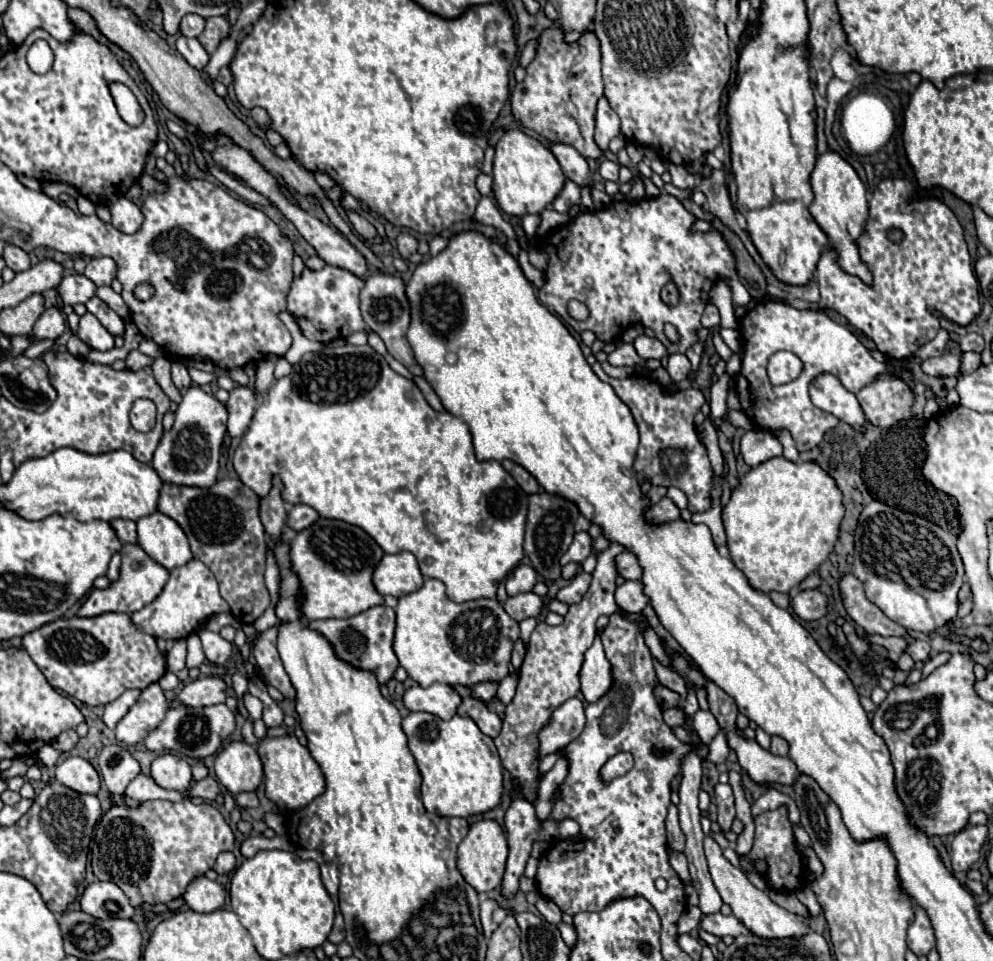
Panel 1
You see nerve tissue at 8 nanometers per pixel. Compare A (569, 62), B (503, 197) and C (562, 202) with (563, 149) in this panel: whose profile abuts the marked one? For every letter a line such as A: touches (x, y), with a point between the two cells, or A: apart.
A: touches (569, 145)
B: touches (556, 159)
C: touches (574, 182)

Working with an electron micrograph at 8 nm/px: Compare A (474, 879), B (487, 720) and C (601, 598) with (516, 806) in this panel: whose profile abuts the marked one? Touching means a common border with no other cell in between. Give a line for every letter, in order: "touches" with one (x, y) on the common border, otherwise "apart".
A: touches (507, 855)
B: apart
C: touches (523, 792)

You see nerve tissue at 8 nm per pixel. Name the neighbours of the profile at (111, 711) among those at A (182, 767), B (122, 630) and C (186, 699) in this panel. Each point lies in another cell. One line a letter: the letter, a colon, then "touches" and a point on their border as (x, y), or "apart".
A: apart
B: touches (122, 693)
C: apart

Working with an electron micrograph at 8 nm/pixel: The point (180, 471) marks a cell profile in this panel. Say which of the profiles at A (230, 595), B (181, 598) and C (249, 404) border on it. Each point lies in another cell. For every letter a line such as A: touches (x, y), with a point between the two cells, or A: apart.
A: touches (189, 485)
B: apart
C: touches (227, 417)

